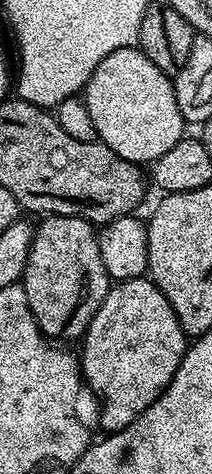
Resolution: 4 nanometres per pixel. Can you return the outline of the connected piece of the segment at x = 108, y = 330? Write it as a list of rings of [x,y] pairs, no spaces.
[[[151,279],[121,280],[109,287],[102,306],[98,306],[98,314],[94,314],[88,329],[84,331],[84,349],[78,352],[83,383],[89,384],[104,399],[104,405],[100,408],[100,424],[105,428],[105,433],[121,432],[130,426],[130,422],[134,422],[142,410],[149,408],[164,393],[189,343],[189,337],[185,336],[170,302],[166,302],[166,294],[162,294],[162,290],[158,290]]]

